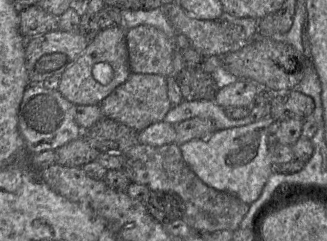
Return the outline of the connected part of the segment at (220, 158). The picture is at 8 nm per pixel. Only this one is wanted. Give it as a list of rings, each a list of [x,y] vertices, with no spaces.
[[[268,116],[246,126],[216,130],[206,138],[181,144],[182,156],[203,183],[235,195],[250,205],[260,197],[269,176],[274,172],[267,136],[272,122],[275,121]]]

